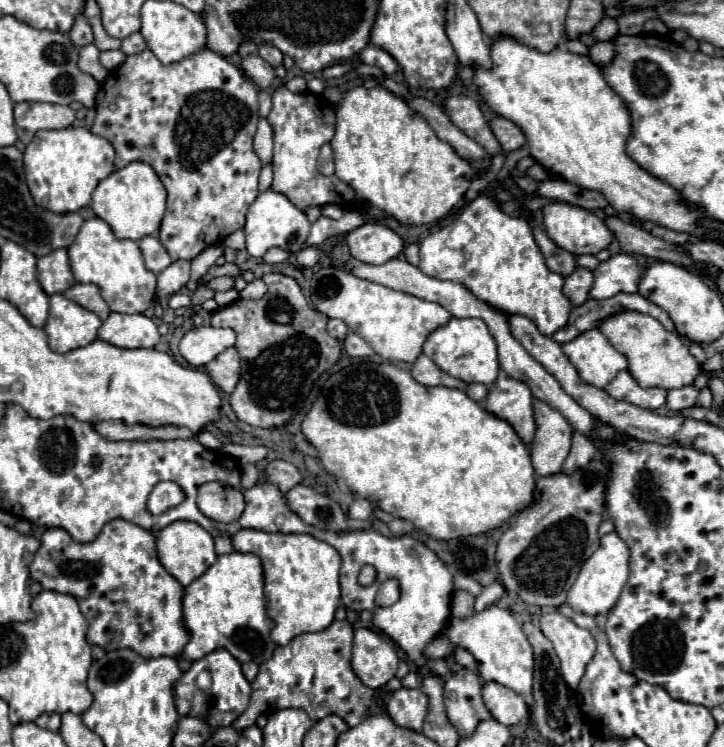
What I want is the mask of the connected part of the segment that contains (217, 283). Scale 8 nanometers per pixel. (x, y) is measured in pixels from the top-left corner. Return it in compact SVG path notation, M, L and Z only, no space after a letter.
M229 275L217 277L217 279L211 279L207 285L209 285L213 291L227 291L227 289L233 289L235 277L229 277Z

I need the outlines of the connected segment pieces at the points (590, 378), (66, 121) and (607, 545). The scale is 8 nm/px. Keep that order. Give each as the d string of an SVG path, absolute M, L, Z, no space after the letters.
M595 327L565 343L563 353L575 365L579 377L599 389L605 389L619 371L627 369L627 359Z
M17 103L15 125L19 141L25 145L37 131L43 129L67 129L75 121L75 111L57 103Z
M613 531L601 537L599 549L583 563L573 587L567 593L565 603L571 605L575 611L587 613L587 615L599 615L609 613L611 607L617 603L619 593L629 577L629 547L627 543Z

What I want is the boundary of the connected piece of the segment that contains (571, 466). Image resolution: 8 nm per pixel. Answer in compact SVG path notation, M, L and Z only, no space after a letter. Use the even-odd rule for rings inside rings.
M573 433L573 447L569 457L563 463L563 473L573 473L577 469L585 469L589 461L597 455L597 447L581 433Z

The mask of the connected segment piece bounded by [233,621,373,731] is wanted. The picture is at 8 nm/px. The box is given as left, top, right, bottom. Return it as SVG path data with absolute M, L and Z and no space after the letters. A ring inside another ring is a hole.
M333 621L319 633L297 635L289 645L277 647L269 661L259 665L259 673L251 683L253 695L245 713L233 723L237 731L243 731L255 723L261 713L279 711L285 707L303 709L311 721L319 721L327 715L339 715L349 727L355 727L373 699L373 689L365 687L351 669L351 645L353 627L349 621Z

